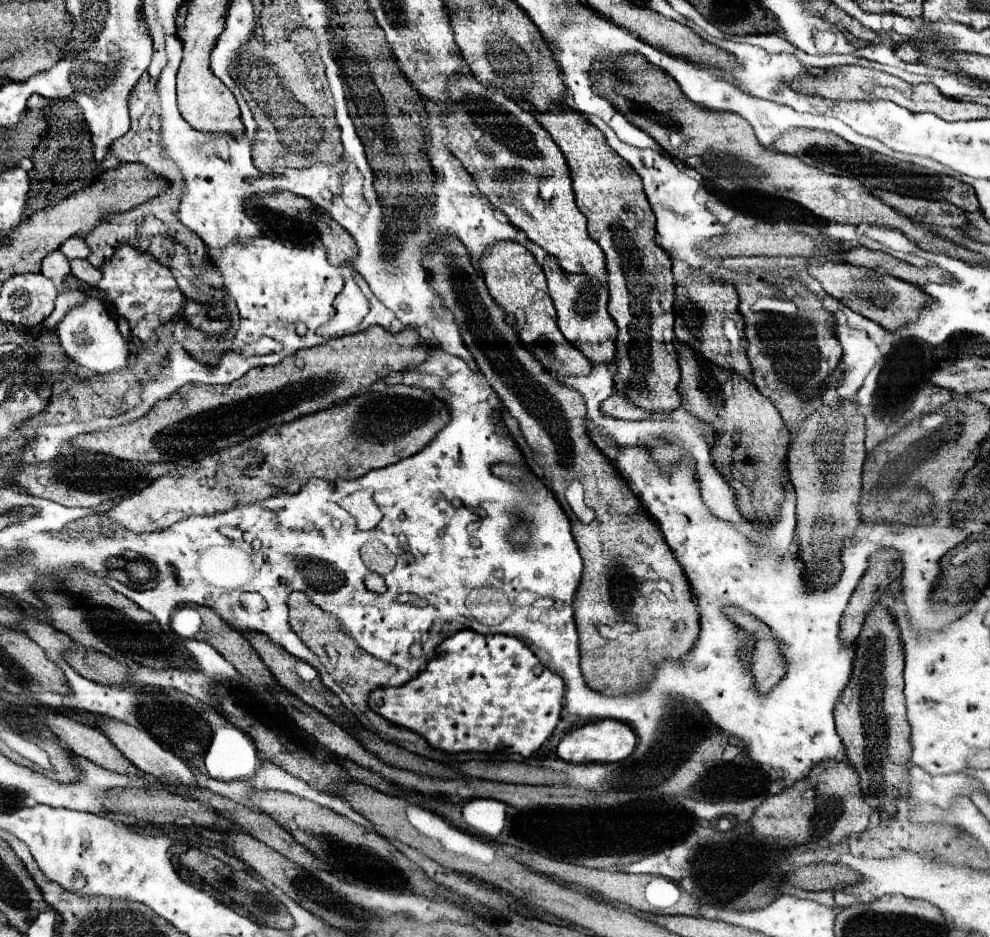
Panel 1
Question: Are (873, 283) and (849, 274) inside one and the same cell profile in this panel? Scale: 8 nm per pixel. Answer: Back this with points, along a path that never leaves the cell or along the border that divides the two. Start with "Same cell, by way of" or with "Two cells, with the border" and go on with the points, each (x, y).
Same cell, by way of (850, 282)

